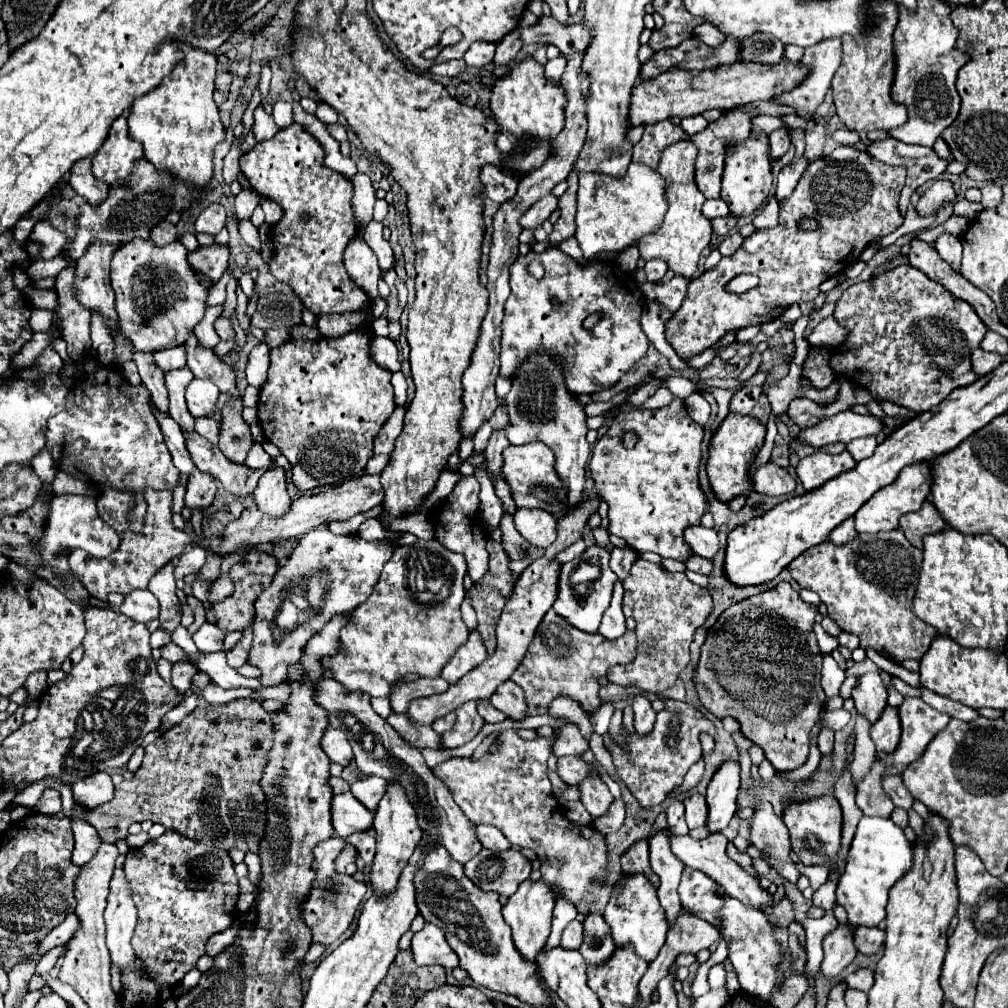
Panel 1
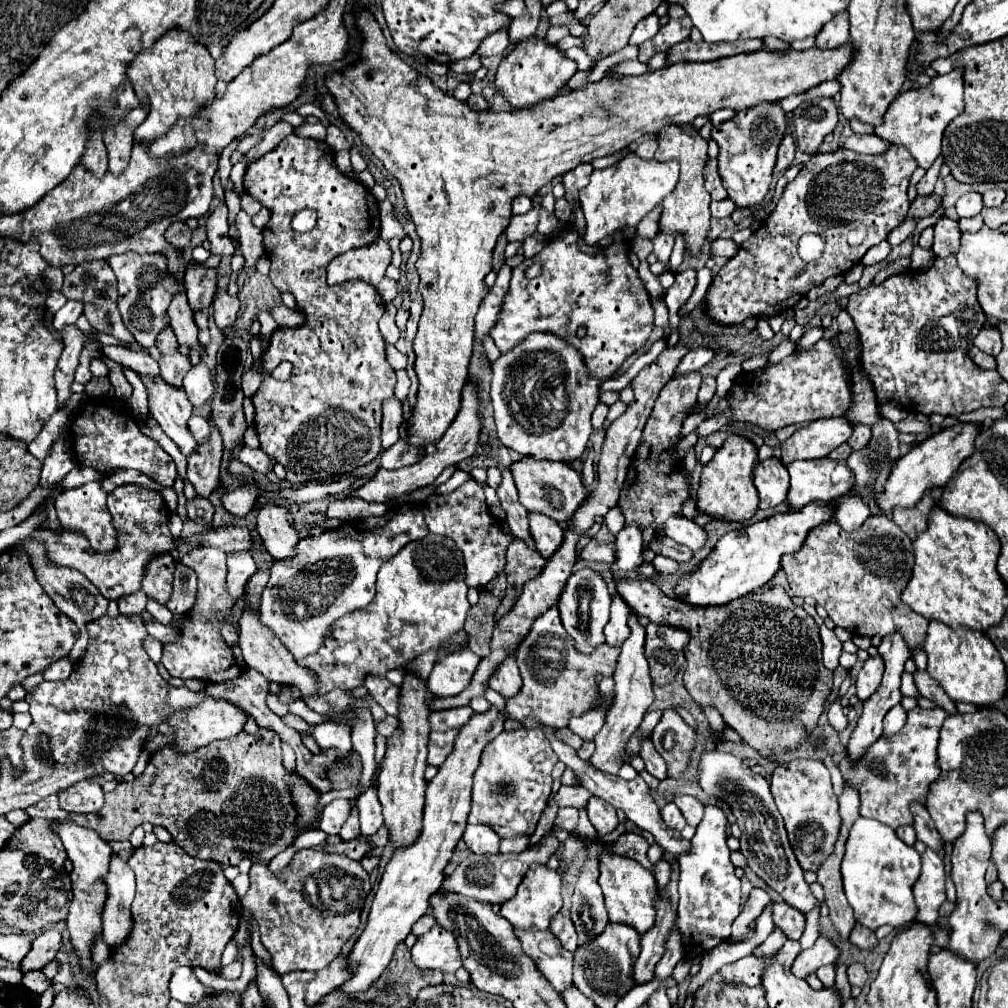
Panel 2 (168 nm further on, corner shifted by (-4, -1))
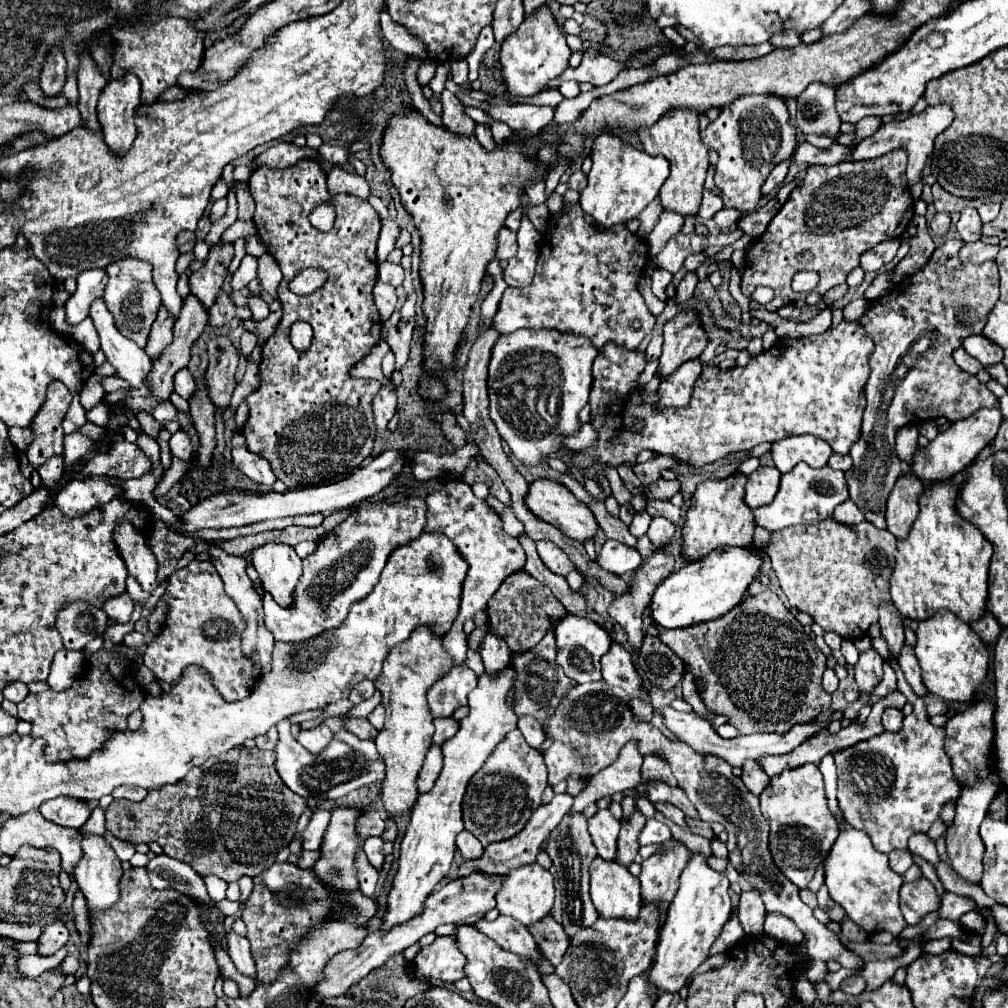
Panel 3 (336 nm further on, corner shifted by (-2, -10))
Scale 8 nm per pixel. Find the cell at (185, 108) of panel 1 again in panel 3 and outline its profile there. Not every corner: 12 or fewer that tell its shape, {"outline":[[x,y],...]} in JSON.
{"outline":[[186,19],[116,27],[110,75],[134,73],[142,105],[198,71],[204,35]]}

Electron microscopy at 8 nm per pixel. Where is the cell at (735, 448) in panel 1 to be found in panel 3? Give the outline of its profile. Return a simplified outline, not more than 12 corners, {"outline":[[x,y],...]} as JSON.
{"outline":[[746,475],[696,487],[682,529],[690,561],[748,547],[756,523]]}

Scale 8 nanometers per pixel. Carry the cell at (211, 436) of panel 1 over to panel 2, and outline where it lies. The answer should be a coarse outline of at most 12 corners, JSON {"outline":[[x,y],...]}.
{"outline":[[202,416],[188,420],[188,430],[196,442],[210,436],[210,424]]}

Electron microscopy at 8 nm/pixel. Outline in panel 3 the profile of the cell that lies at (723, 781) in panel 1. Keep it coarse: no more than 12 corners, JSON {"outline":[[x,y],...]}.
{"outline":[[692,851],[650,981],[680,991],[734,913],[728,877]]}

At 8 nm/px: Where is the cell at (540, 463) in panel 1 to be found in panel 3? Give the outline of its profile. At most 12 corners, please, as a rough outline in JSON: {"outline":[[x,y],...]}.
{"outline":[[536,479],[530,513],[566,537],[586,541],[598,523],[568,487]]}

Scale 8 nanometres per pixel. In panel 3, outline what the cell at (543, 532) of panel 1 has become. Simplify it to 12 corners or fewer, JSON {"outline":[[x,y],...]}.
{"outline":[[546,539],[536,541],[540,559],[552,573],[566,577],[572,561]]}

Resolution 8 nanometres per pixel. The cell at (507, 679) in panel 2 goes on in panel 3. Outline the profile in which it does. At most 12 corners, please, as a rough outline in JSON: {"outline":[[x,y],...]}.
{"outline":[[490,629],[482,661],[490,675],[510,665],[512,651]]}

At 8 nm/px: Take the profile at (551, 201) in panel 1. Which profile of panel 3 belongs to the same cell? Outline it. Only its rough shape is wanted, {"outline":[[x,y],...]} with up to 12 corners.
{"outline":[[502,227],[496,259],[512,259],[518,249],[516,233]]}

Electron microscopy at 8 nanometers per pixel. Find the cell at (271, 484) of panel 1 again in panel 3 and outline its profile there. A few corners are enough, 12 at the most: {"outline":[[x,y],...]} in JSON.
{"outline":[[292,545],[252,551],[262,587],[280,605],[292,599],[302,559]]}

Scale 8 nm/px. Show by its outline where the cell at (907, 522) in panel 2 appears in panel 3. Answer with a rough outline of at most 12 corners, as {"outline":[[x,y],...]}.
{"outline":[[900,477],[886,505],[888,531],[906,539],[924,485]]}

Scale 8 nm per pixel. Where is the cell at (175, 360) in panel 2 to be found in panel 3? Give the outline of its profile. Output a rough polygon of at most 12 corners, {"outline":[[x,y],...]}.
{"outline":[[162,307],[146,355],[156,361],[172,343],[174,317]]}

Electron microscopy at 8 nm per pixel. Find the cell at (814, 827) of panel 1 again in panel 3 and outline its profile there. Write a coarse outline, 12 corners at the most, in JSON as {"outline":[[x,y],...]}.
{"outline":[[818,765],[760,793],[774,863],[808,887],[838,837]]}

